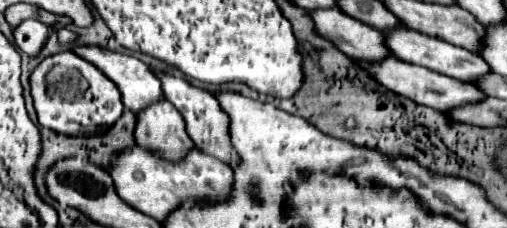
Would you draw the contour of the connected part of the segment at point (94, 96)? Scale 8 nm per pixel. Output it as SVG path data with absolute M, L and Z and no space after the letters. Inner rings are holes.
M72 50L44 58L30 76L34 108L38 112L38 122L44 128L66 132L68 122L78 122L82 126L108 128L122 116L122 100L116 84L108 80L94 64L86 62Z

